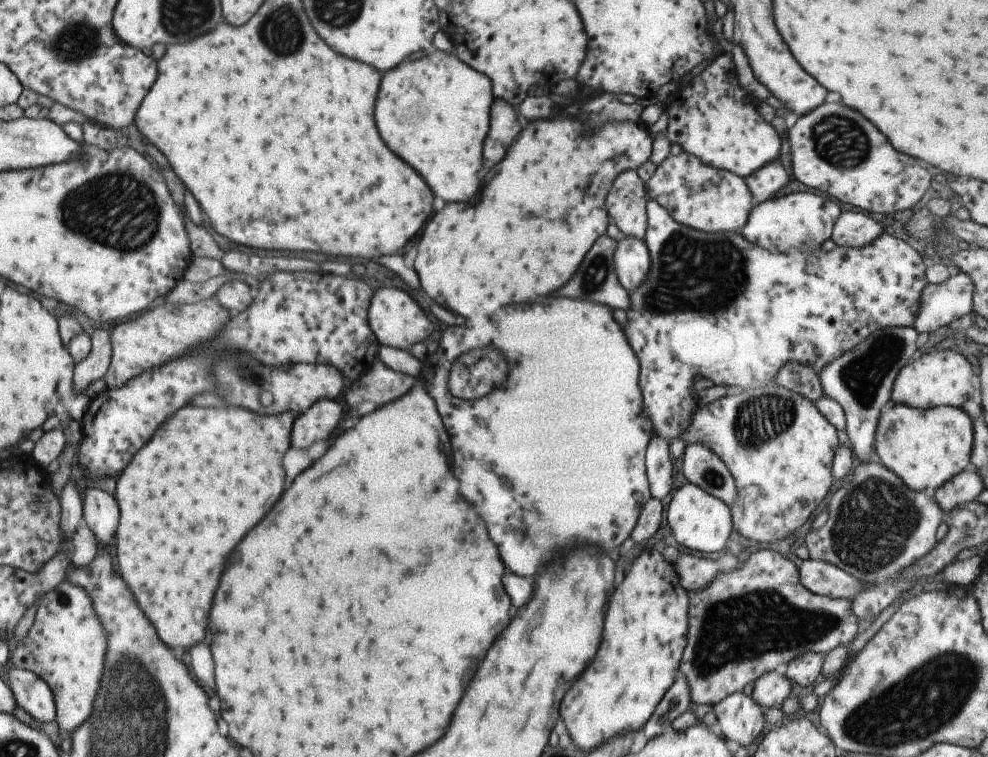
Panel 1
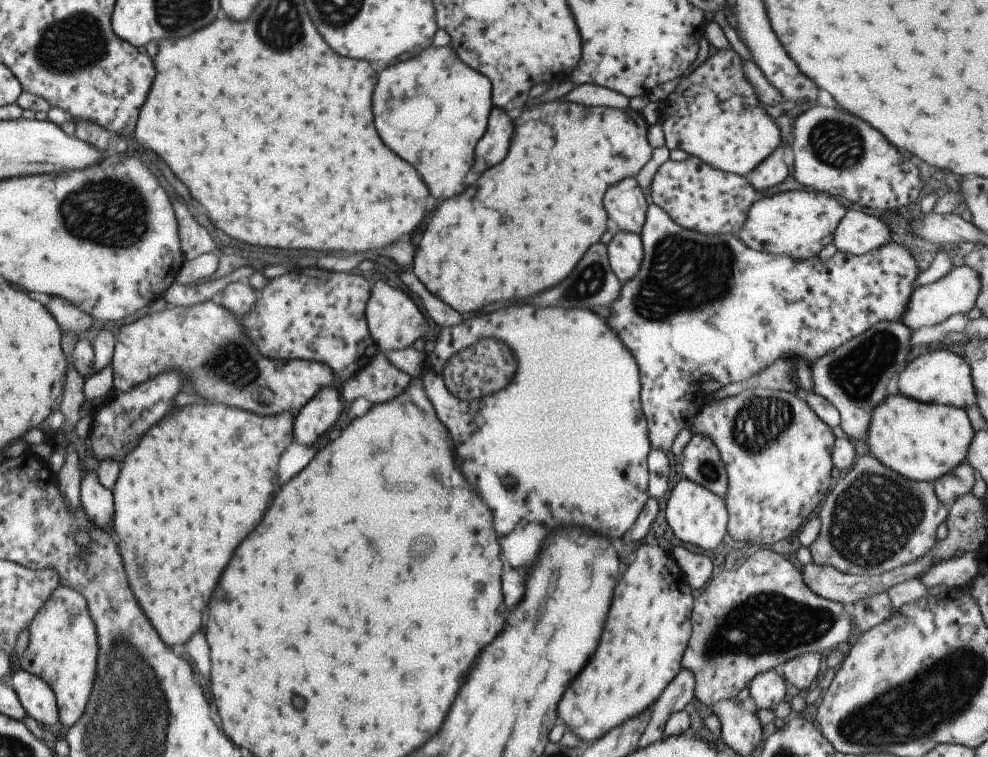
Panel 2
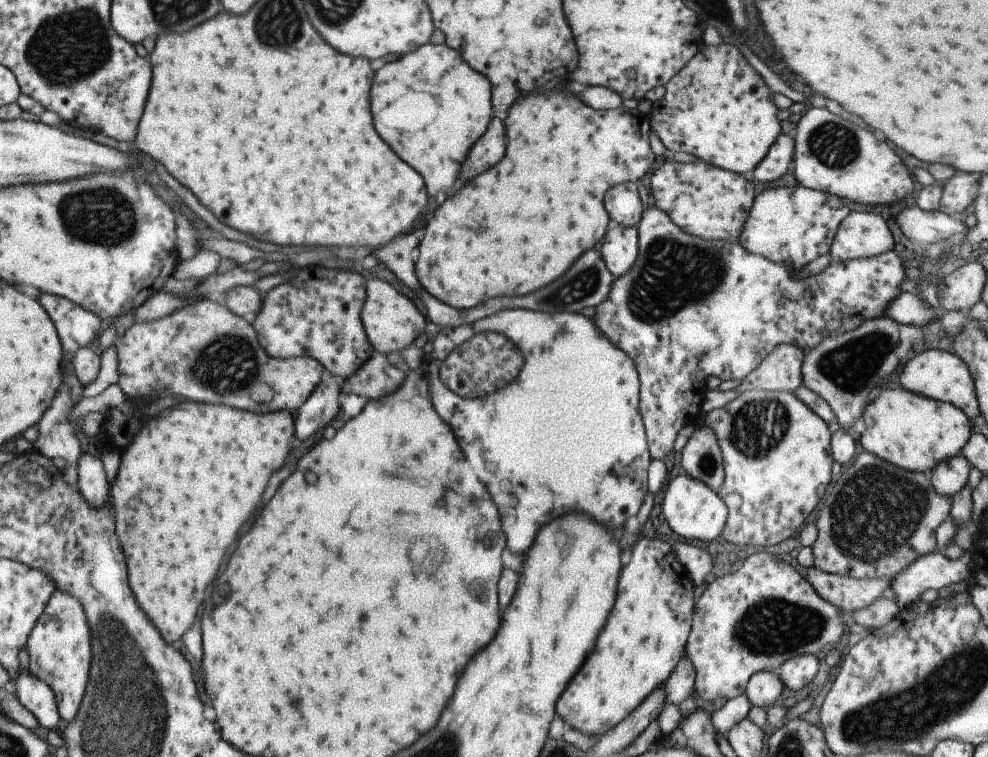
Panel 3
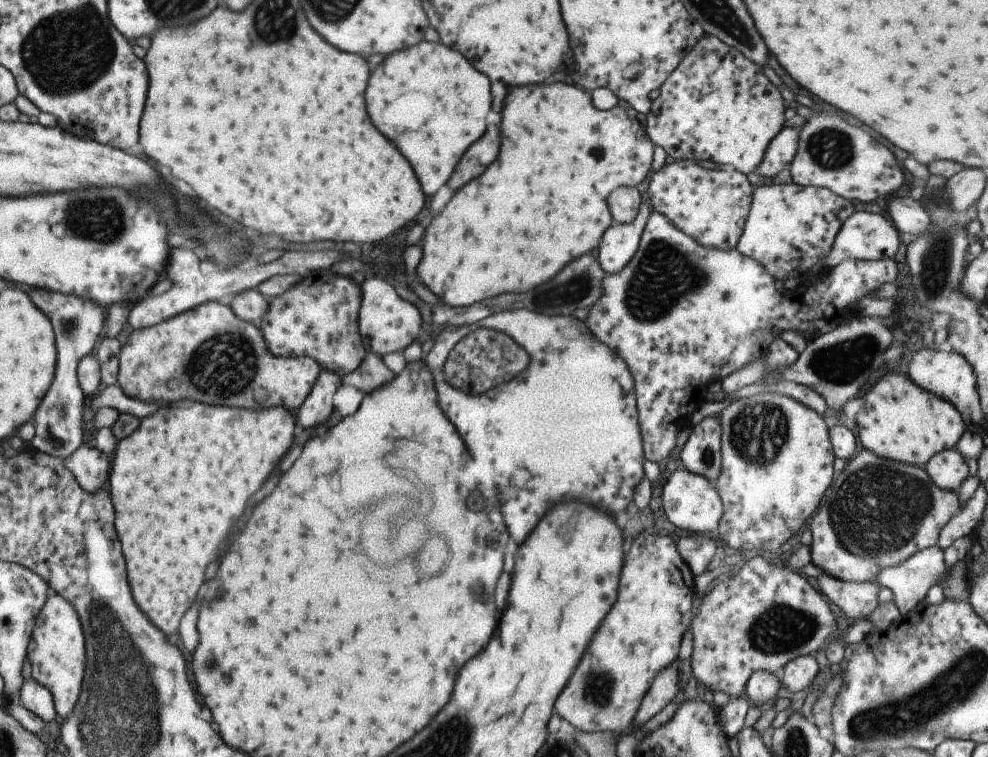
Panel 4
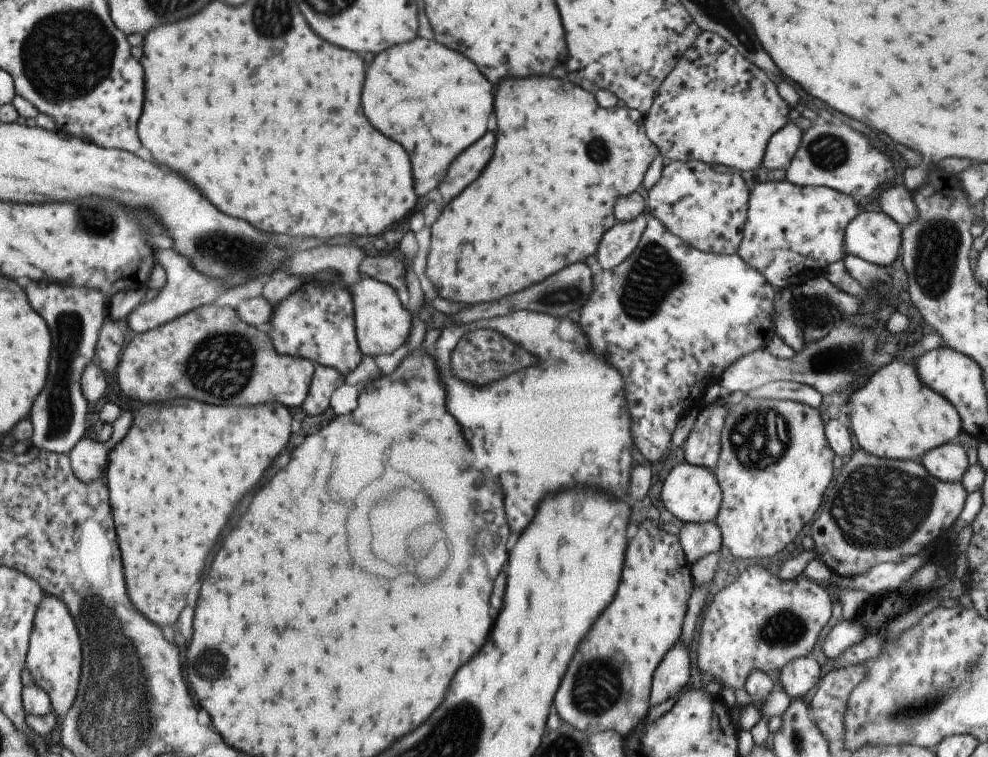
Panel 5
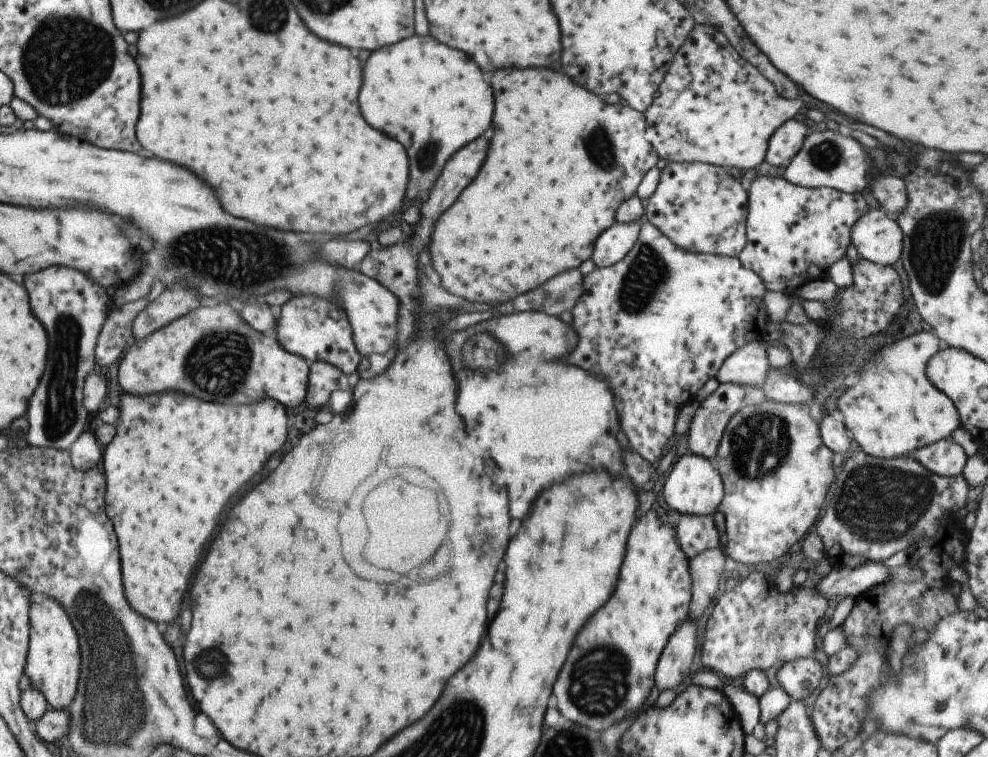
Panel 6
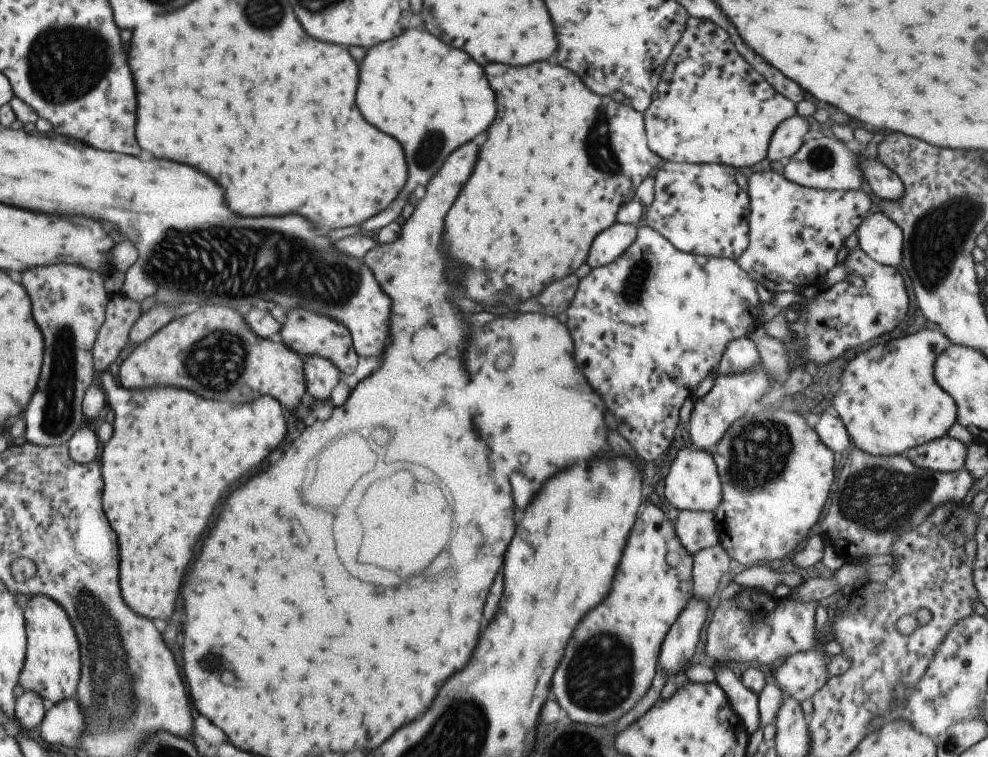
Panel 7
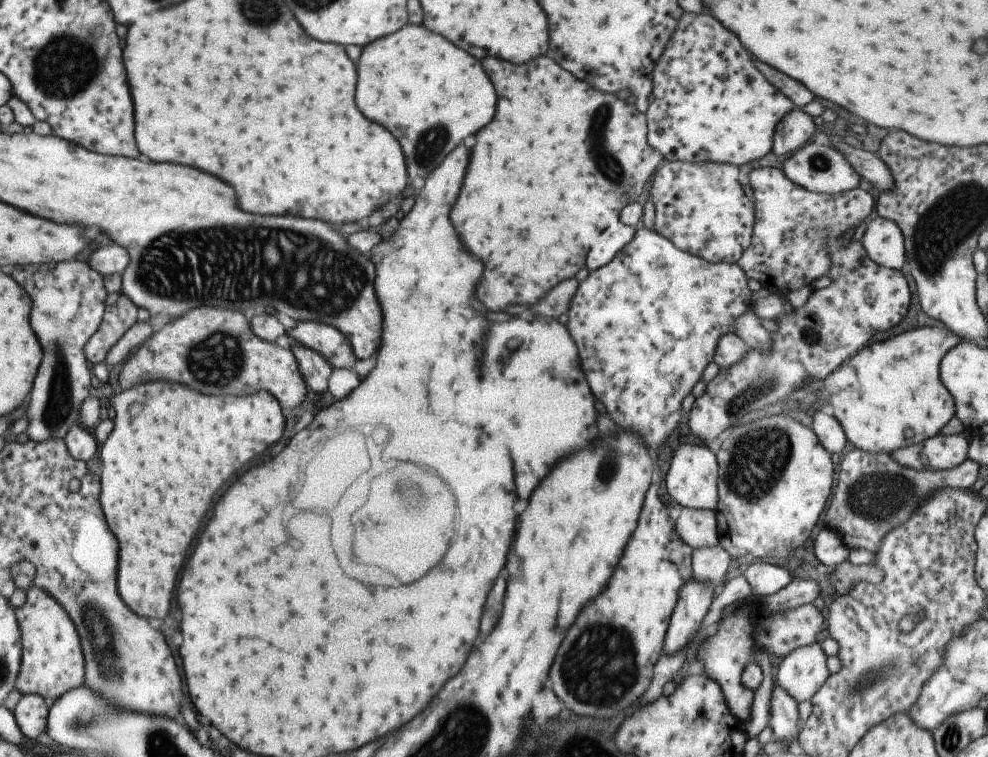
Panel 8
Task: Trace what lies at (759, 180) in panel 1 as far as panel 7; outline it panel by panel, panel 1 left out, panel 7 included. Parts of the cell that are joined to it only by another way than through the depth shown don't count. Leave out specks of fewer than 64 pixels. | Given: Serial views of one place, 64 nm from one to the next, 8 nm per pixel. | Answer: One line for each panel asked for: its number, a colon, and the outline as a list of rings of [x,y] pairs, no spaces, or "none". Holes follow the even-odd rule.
2: [[[779,144],[777,150],[773,150],[773,154],[769,154],[759,166],[755,166],[753,172],[747,174],[747,182],[755,188],[755,192],[767,190],[767,188],[771,188],[787,178],[789,170],[783,162],[785,148],[787,148],[787,144]]]
3: [[[779,134],[773,146],[769,146],[765,158],[755,166],[755,170],[749,174],[749,180],[757,182],[771,182],[785,174],[789,162],[793,160],[795,152],[795,140],[787,134]]]
4: [[[783,128],[781,132],[777,132],[777,136],[773,136],[773,140],[769,142],[757,172],[761,176],[775,176],[779,170],[787,168],[795,158],[799,146],[797,142],[799,142],[799,132],[795,132],[793,128]]]
5: [[[793,122],[785,124],[781,130],[777,130],[777,134],[773,134],[769,138],[769,144],[765,148],[765,156],[761,162],[765,172],[775,170],[775,168],[789,168],[799,144],[801,144],[801,136],[803,136],[803,132]]]
6: [[[787,120],[781,124],[767,142],[765,162],[771,166],[787,168],[791,158],[799,152],[803,146],[803,140],[807,138],[807,128],[799,120]]]
7: [[[801,116],[787,118],[771,134],[767,158],[771,162],[779,162],[781,166],[785,166],[787,160],[805,144],[809,136],[811,136],[809,122],[805,122]]]

